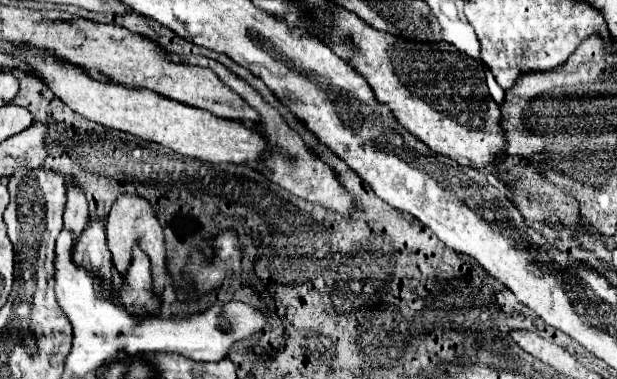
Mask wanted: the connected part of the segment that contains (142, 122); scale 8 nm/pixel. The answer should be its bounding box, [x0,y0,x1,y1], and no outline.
[18,45,268,165]

